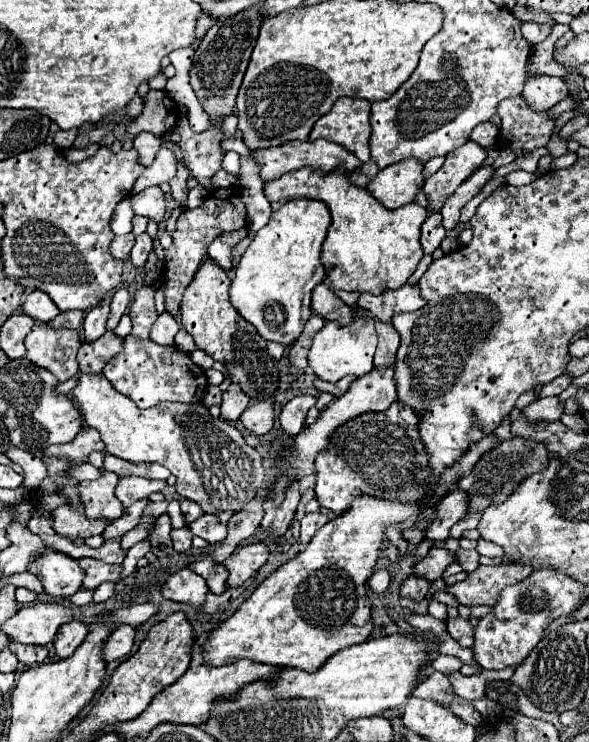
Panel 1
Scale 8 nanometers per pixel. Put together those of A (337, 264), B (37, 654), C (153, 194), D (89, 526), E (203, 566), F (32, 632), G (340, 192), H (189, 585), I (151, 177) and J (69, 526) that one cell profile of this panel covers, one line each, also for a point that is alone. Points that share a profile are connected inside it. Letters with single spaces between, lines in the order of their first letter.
A G
B
C
D J
E
F
H
I

